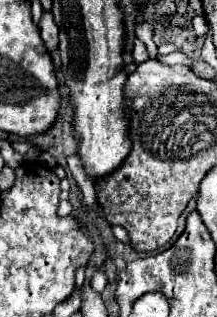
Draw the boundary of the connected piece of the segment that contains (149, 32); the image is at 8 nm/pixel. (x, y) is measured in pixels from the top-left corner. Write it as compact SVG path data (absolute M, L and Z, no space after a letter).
M144 20L135 28L135 35L139 40L141 40L146 45L149 58L156 60L159 55L157 52L157 46L153 41L153 35L155 30L154 24L155 22L148 22Z

